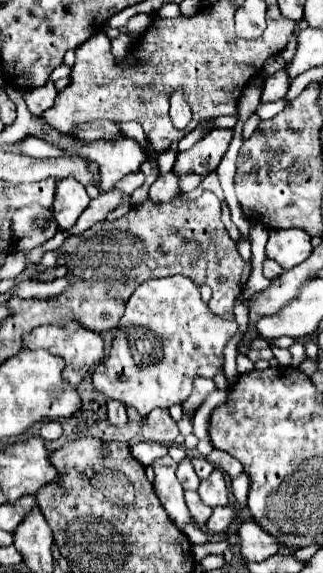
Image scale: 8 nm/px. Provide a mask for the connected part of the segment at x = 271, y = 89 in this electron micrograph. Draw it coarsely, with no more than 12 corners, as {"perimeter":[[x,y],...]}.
{"perimeter":[[286,72],[264,78],[262,102],[282,100],[288,92]]}

